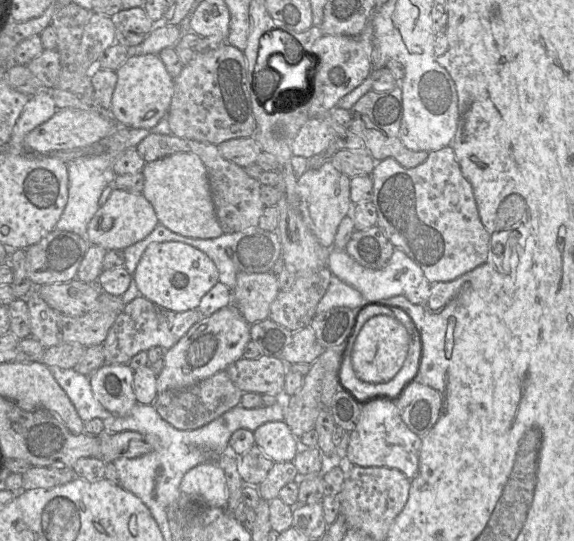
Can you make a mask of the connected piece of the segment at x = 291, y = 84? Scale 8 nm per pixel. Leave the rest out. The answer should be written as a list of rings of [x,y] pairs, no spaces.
[[[275,53],[269,57],[268,64],[281,75],[281,81],[276,87],[278,99],[280,95],[286,94],[285,100],[293,100],[290,90],[299,90],[303,96],[308,95],[308,92],[305,91],[308,83],[306,77],[308,71],[314,67],[315,61],[313,57],[305,56],[298,65],[291,66],[281,54]]]

